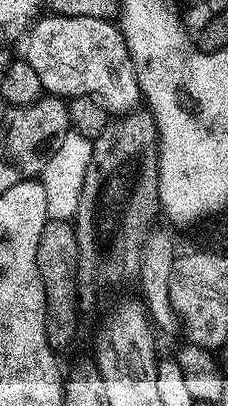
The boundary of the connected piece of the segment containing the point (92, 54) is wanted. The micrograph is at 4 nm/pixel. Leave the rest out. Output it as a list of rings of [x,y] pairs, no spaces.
[[[44,16],[32,22],[23,38],[22,57],[42,79],[45,94],[68,99],[74,91],[83,91],[95,95],[112,115],[131,113],[141,104],[136,72],[124,37],[109,18]]]

